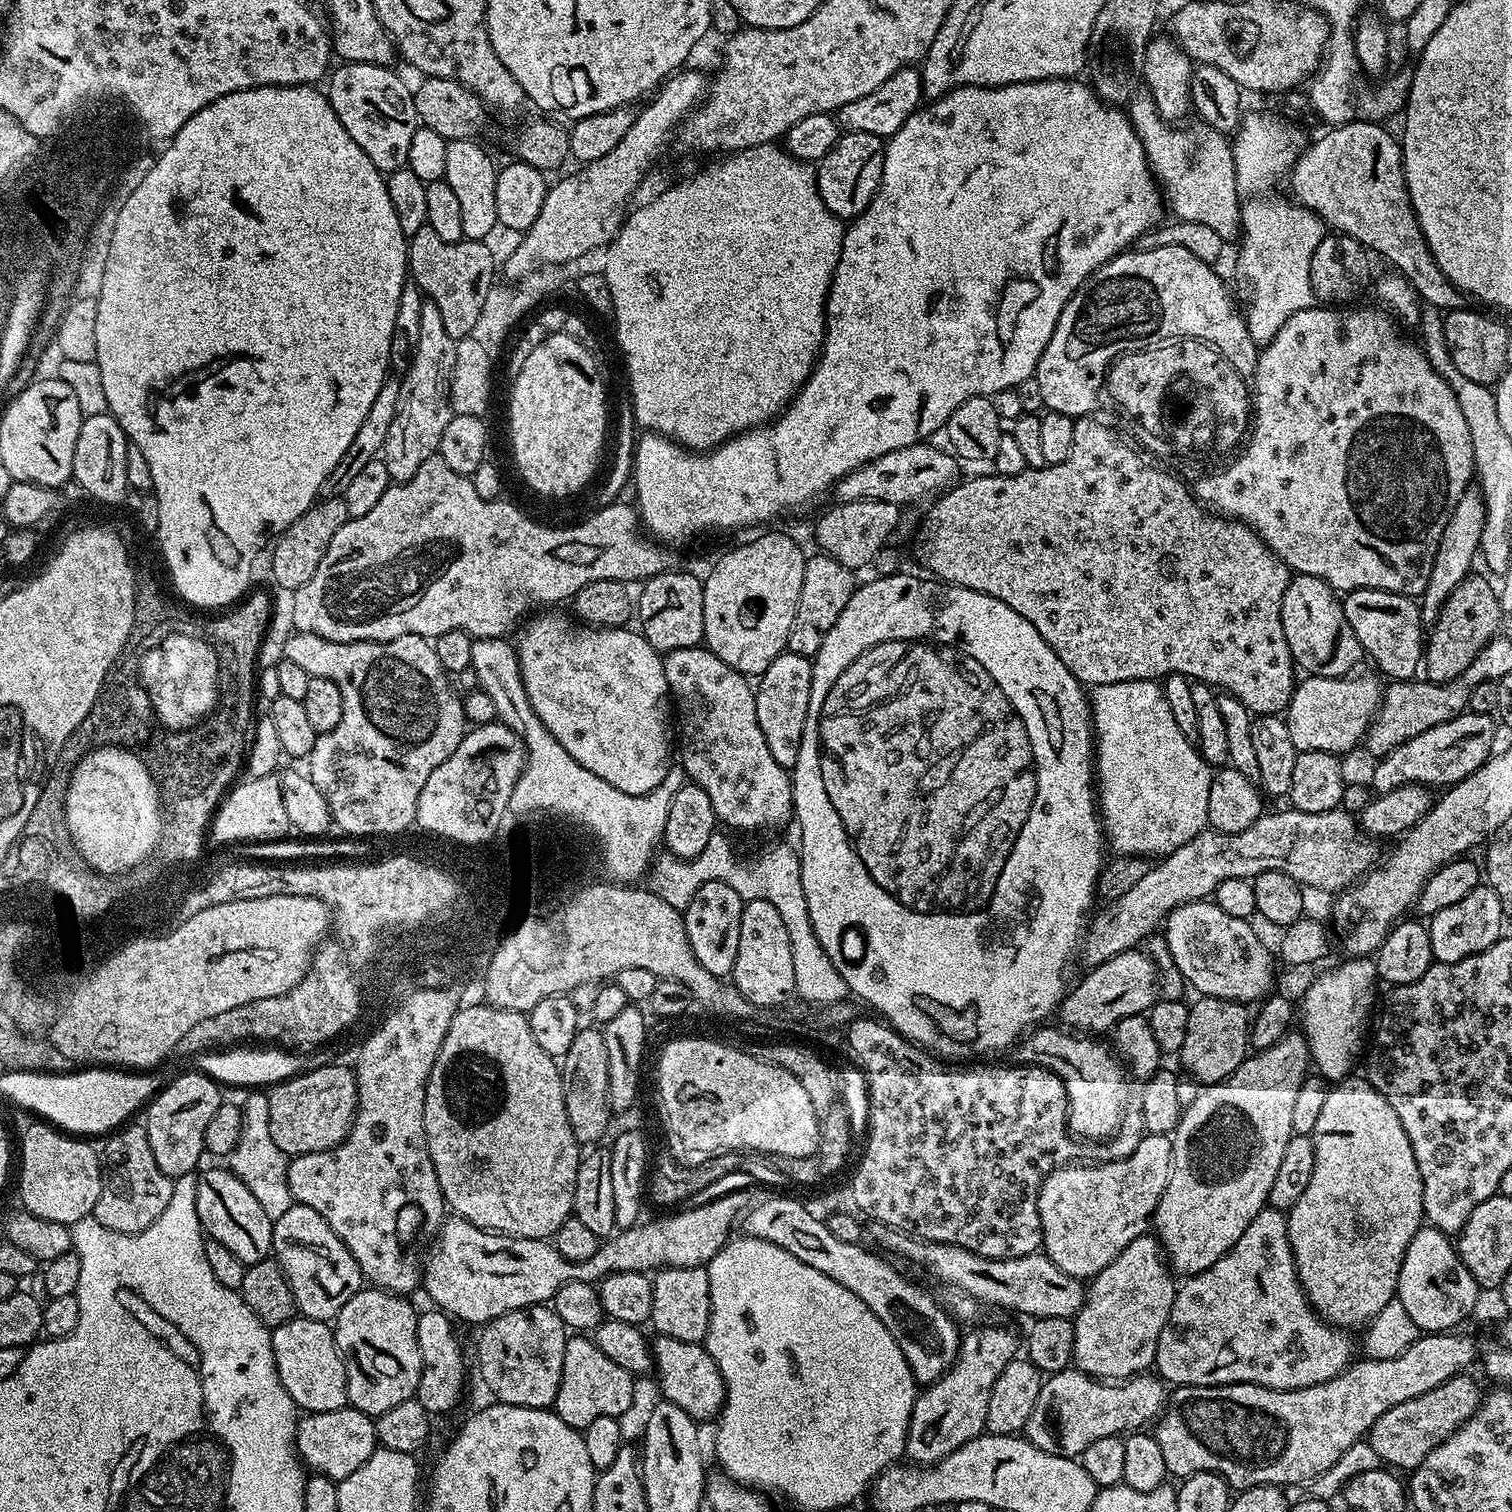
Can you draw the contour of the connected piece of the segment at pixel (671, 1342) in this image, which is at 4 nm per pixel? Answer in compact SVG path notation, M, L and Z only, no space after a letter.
M657 1335L651 1341L654 1377L660 1383L660 1392L667 1403L678 1406L690 1414L697 1422L715 1421L724 1407L724 1379L710 1358L707 1347L703 1343L682 1342L678 1338Z

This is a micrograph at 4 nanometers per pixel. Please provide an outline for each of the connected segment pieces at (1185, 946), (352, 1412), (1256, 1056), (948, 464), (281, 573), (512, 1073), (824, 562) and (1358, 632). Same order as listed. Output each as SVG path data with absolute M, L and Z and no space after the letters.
M1211 899L1195 900L1169 913L1162 925L1162 938L1168 943L1176 971L1191 987L1193 984L1197 988L1200 996L1260 1002L1273 991L1274 956L1268 953L1267 946L1250 925L1248 920L1230 918Z
M351 1406L329 1412L310 1412L299 1417L296 1445L297 1455L305 1469L315 1470L319 1475L339 1482L354 1474L354 1470L376 1452L376 1422L373 1417Z
M1289 1030L1282 1039L1274 1042L1274 1046L1248 1055L1233 1076L1219 1080L1217 1084L1203 1085L1189 1104L1187 1101L1178 1126L1170 1136L1172 1173L1151 1223L1173 1273L1180 1275L1181 1272L1181 1277L1187 1278L1214 1266L1214 1262L1218 1262L1218 1258L1246 1234L1246 1226L1250 1226L1268 1204L1270 1186L1274 1186L1282 1154L1286 1154L1286 1146L1294 1135L1294 1101L1309 1072L1308 1041L1303 1031Z
M921 442L906 446L902 450L890 450L890 454L882 454L874 458L869 464L846 473L837 481L834 485L835 503L849 504L873 500L905 506L904 504L914 504L918 500L924 500L927 496L935 497L943 493L957 479L958 460L951 451L941 448L935 448L932 442Z
M329 496L317 499L297 518L292 525L275 537L272 548L272 580L280 588L285 588L288 594L294 593L310 578L314 578L314 570L318 570L318 562L322 562L322 554L326 554L326 546L334 539L334 534L342 530L349 520L346 502L343 496Z
M487 1002L479 1003L472 1004L469 1008L461 1007L457 1011L456 1017L450 1022L450 1030L446 1030L446 1038L442 1038L442 1050L438 1050L438 1058L430 1070L424 1103L424 1125L430 1162L434 1162L434 1174L438 1178L438 1186L444 1195L445 1205L455 1215L488 1232L505 1232L508 1236L548 1240L555 1237L558 1226L562 1226L562 1222L566 1222L566 1218L573 1215L574 1186L582 1155L581 1145L576 1143L574 1134L570 1130L570 1122L566 1118L562 1068L553 1056L546 1054L546 1050L538 1046L525 1013L494 1008Z
M809 555L804 561L802 594L798 594L798 610L794 610L794 622L790 622L787 647L787 651L809 658L816 657L822 642L826 642L826 634L830 634L830 626L838 622L838 614L846 610L846 602L850 602L858 587L857 573L853 569L829 556L815 555Z
M1359 588L1343 597L1346 622L1364 647L1364 655L1373 660L1392 682L1413 679L1421 671L1426 647L1426 625L1420 619L1419 603L1411 596L1386 590Z

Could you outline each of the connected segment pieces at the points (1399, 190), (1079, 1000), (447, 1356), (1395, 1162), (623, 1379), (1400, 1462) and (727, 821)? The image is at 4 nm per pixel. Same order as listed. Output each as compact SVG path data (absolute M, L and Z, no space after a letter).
M1351 120L1348 124L1329 127L1325 136L1318 137L1313 144L1311 141L1290 173L1292 188L1296 191L1295 203L1316 213L1329 229L1356 239L1369 253L1385 256L1392 263L1389 265L1412 283L1416 295L1427 307L1455 310L1461 307L1462 293L1446 278L1446 274L1442 274L1428 248L1406 186L1404 149L1401 141L1397 137L1395 140L1384 127L1380 122Z
M1144 950L1123 952L1085 973L1073 988L1071 985L1065 991L1058 1005L1059 1023L1081 1034L1104 1034L1100 1032L1115 1029L1122 1018L1147 1013L1156 1003L1162 984L1155 960Z
M439 1310L421 1311L416 1318L418 1350L422 1354L422 1374L416 1387L415 1399L430 1414L448 1412L460 1400L464 1392L464 1354L452 1329L453 1317Z
M1353 1074L1347 1080L1333 1083L1326 1094L1326 1102L1322 1105L1322 1111L1318 1114L1318 1123L1312 1131L1314 1142L1314 1175L1302 1193L1302 1198L1287 1213L1288 1237L1296 1263L1296 1273L1300 1279L1300 1285L1304 1287L1304 1293L1308 1296L1313 1312L1319 1312L1327 1324L1331 1324L1337 1330L1353 1330L1361 1324L1367 1325L1392 1300L1396 1299L1396 1287L1398 1286L1398 1274L1402 1270L1402 1262L1406 1258L1406 1246L1410 1238L1414 1238L1416 1231L1425 1223L1424 1199L1422 1198L1422 1174L1418 1174L1418 1162L1414 1162L1414 1150L1410 1146L1410 1138L1406 1138L1406 1130L1402 1130L1402 1122L1398 1114L1394 1114L1394 1106L1374 1090L1374 1086L1366 1078L1358 1078Z
M584 1334L569 1335L566 1342L566 1358L562 1358L562 1382L558 1382L558 1394L554 1411L566 1426L584 1429L597 1418L623 1417L623 1412L632 1404L636 1396L633 1373L622 1370L618 1362L606 1358L598 1350L595 1339Z
M1468 1374L1455 1376L1434 1390L1426 1390L1426 1394L1418 1394L1418 1398L1410 1398L1410 1402L1398 1402L1394 1410L1386 1410L1366 1436L1380 1461L1392 1470L1414 1470L1434 1446L1457 1432L1480 1409L1482 1391L1470 1377Z
M707 646L674 650L663 657L663 662L664 669L666 670L668 691L671 699L674 701L674 716L675 719L676 716L680 719L680 728L678 724L679 767L682 769L683 775L687 777L691 783L702 786L702 790L706 790L706 795L710 798L710 806L714 806L714 814L716 815L717 821L719 821L725 829L737 828L740 832L760 832L763 828L780 828L787 820L791 821L794 816L794 809L792 807L792 778L789 769L778 766L778 762L774 762L774 757L770 754L770 749L766 747L766 738L762 735L762 726L758 726L756 693L753 685L750 683L749 677L745 676L743 672L726 666L726 662L722 662L722 658L715 656Z

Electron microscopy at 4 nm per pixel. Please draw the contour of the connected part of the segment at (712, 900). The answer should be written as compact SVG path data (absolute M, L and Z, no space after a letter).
M711 880L698 886L698 894L694 894L694 898L690 898L690 902L682 909L690 950L694 950L694 958L698 958L698 962L710 970L710 974L721 978L731 977L734 958L738 958L738 926L742 926L745 903L745 897L740 896L734 886Z

